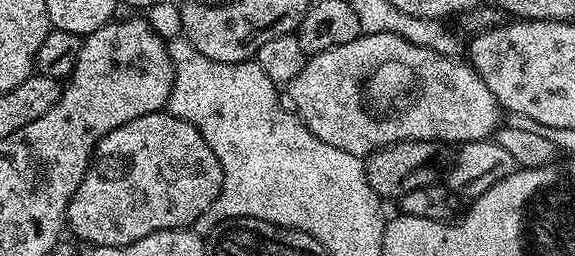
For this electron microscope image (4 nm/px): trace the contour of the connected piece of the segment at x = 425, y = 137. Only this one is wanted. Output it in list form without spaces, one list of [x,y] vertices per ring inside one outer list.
[[[363,34],[350,43],[342,43],[342,47],[311,54],[302,71],[288,82],[286,92],[296,116],[311,133],[322,139],[322,143],[342,147],[342,151],[350,151],[350,155],[361,159],[399,141],[489,140],[502,121],[500,104],[471,64],[458,60],[455,56],[416,46],[398,34]]]

